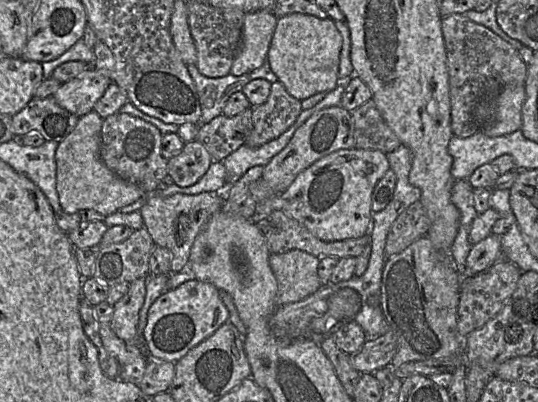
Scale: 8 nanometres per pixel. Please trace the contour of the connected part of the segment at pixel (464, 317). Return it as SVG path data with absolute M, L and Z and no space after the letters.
M500 258L483 272L462 276L457 320L457 330L462 338L481 328L497 315L514 293L521 274L522 271L516 264Z

